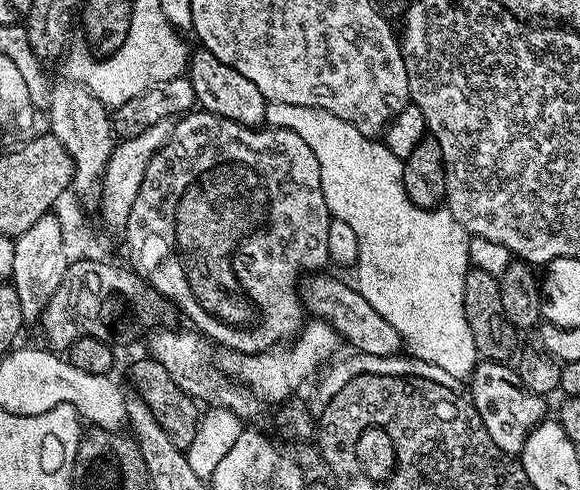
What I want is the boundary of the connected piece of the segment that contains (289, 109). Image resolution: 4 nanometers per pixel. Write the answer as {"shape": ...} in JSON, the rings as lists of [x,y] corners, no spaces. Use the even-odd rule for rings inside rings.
{"shape":[[[278,102],[274,106],[274,118],[275,114],[275,125],[279,129],[298,132],[298,136],[302,136],[306,144],[310,144],[310,152],[314,152],[320,165],[322,196],[326,196],[329,214],[333,219],[350,224],[358,236],[358,258],[354,265],[355,288],[362,297],[370,300],[370,308],[374,308],[374,312],[378,312],[382,320],[386,320],[400,333],[401,343],[416,357],[406,358],[404,354],[370,356],[356,352],[351,355],[353,358],[348,358],[345,362],[333,361],[320,382],[321,399],[333,398],[359,374],[434,380],[434,384],[442,384],[442,388],[459,391],[460,382],[456,378],[471,379],[478,361],[474,332],[470,332],[464,307],[466,276],[470,269],[468,230],[462,228],[462,224],[458,224],[458,220],[454,220],[454,216],[446,208],[427,210],[415,206],[410,196],[406,196],[404,163],[398,156],[394,156],[394,152],[390,152],[383,141],[366,138],[362,132],[358,132],[354,124],[316,106],[291,106]]]}

